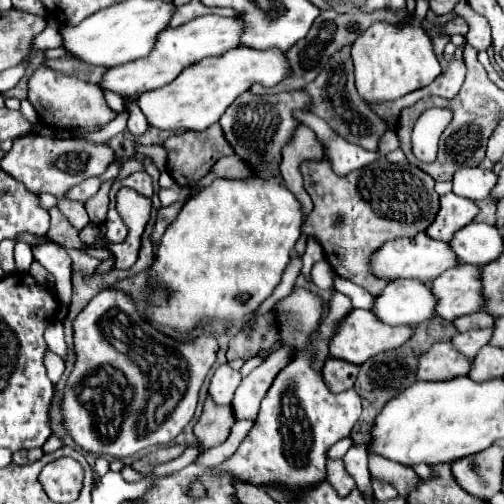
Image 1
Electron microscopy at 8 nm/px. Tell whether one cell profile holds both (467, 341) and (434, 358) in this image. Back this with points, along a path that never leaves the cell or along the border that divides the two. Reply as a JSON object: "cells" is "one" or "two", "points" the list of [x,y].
{"cells":"two","points":[[450,341],[452,343],[452,346],[458,352],[460,352],[460,354],[463,354],[464,356],[466,356],[466,358],[470,358],[471,361]]}

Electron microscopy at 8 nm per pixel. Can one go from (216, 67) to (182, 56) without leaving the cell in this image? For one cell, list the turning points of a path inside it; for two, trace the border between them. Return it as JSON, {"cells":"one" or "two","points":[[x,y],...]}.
{"cells":"two","points":[[179,76],[180,72],[187,69],[188,66],[196,65],[196,62],[200,62],[204,58],[220,57],[222,54],[227,53],[227,51]]}

